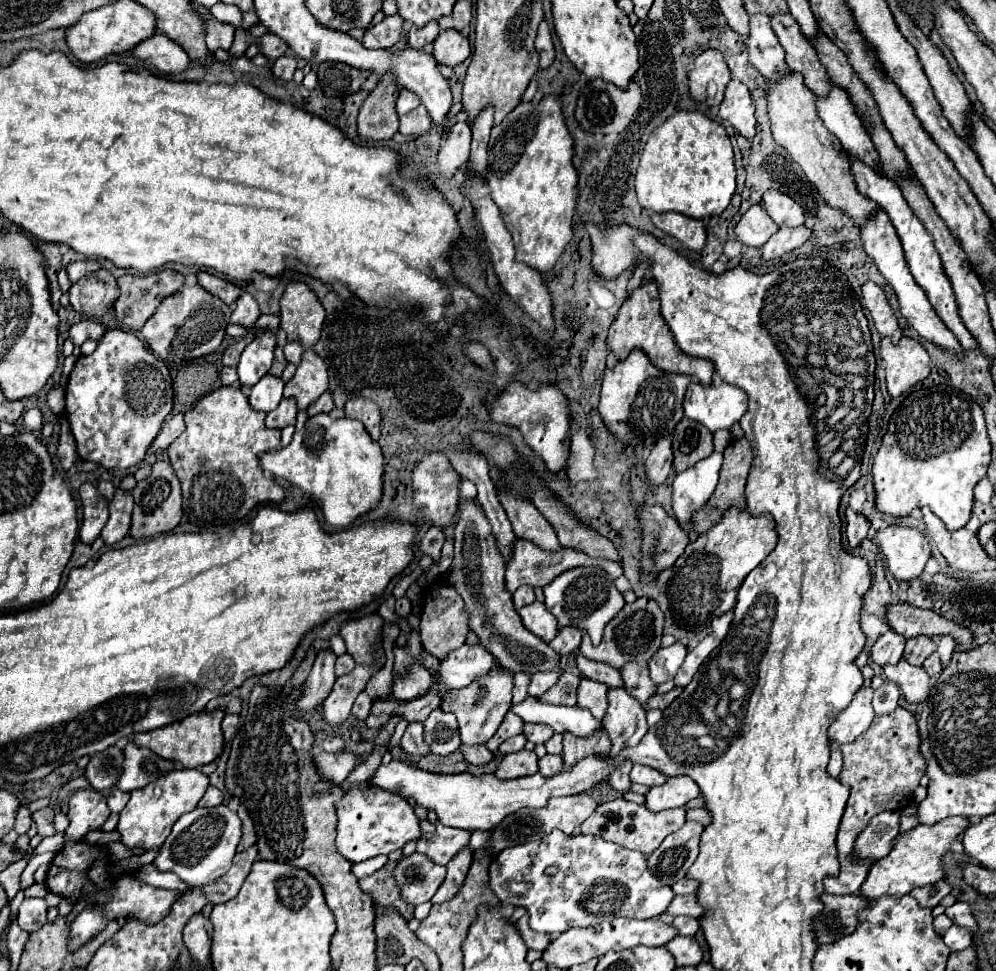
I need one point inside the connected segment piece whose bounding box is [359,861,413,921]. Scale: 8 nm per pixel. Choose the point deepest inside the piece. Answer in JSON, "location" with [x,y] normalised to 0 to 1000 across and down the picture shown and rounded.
{"location":[384,912]}

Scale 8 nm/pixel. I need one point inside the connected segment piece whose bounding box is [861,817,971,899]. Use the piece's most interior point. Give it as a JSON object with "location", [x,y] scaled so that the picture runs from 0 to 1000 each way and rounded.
{"location":[919,887]}

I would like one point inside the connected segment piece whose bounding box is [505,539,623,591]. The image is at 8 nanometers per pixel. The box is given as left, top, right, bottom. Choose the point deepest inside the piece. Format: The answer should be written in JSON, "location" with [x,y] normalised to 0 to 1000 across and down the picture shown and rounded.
{"location":[532,582]}

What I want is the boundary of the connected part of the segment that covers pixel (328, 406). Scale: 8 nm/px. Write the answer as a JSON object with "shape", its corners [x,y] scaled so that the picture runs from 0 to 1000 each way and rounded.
{"shape":[[[326,403],[316,415],[312,415],[312,419],[308,421],[308,425],[310,425],[310,429],[314,429],[314,427],[318,427],[318,425],[330,425],[334,419],[336,419],[334,409],[332,409],[330,403]]]}

